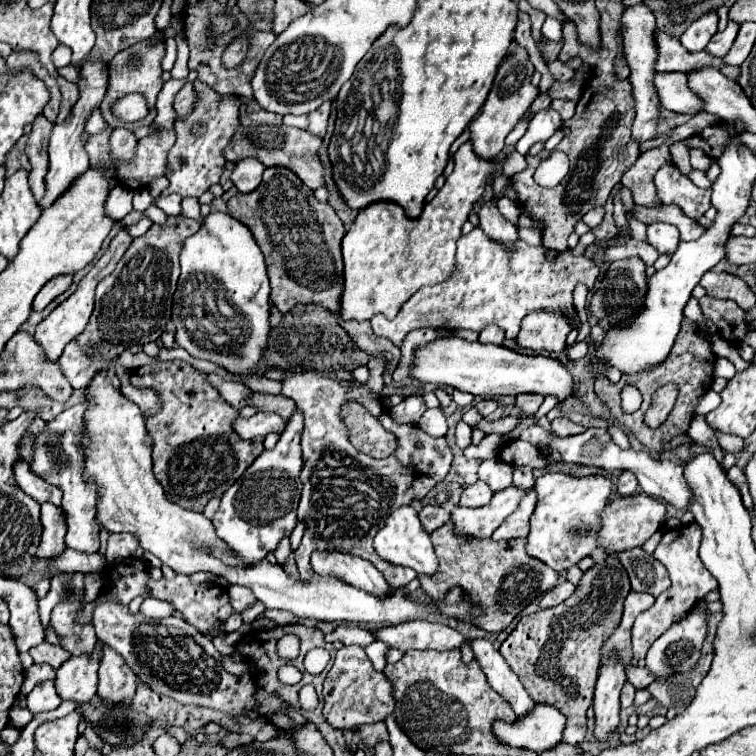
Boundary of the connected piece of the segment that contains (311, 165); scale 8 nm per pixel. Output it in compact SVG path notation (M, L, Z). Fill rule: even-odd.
M242 104L240 108L240 128L226 148L226 160L238 162L242 158L256 158L264 166L284 166L298 174L298 178L312 190L326 186L324 184L324 164L320 162L318 150L322 146L322 140L306 130L284 126L282 116L274 112L266 112L260 104Z

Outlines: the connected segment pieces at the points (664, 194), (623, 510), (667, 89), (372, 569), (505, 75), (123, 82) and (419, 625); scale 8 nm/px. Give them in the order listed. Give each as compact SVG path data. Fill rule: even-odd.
M674 164L662 166L654 176L654 184L656 184L658 198L664 204L680 206L684 210L684 214L690 218L698 220L712 206L710 204L712 188L702 190L702 188L694 186L692 180L688 176L684 176Z
M644 492L634 496L620 496L612 500L602 512L602 528L598 532L598 542L602 548L610 552L622 552L636 546L642 546L656 530L664 526L666 520L666 504L662 500L654 500Z
M670 72L670 74L656 74L656 90L660 96L662 108L694 116L702 112L702 100L690 92L686 86L686 74L684 72Z
M314 552L310 558L312 570L318 574L334 574L348 584L354 584L370 594L384 596L390 592L384 576L378 572L374 564L362 560L354 554L344 552Z
M516 44L516 50L508 58L504 58L504 62L498 68L494 86L488 94L486 104L482 106L482 112L470 124L470 134L472 134L470 140L472 140L474 152L478 152L478 156L496 158L500 154L500 150L504 148L504 138L508 136L508 132L516 126L516 122L528 110L528 106L540 96L540 88L532 86L532 82L530 82L532 72L534 72L534 66L530 62L528 52L520 44Z
M146 38L146 40L138 42L138 44L132 44L130 50L124 48L124 52L118 52L118 54L114 56L114 60L110 62L110 86L108 86L108 92L106 92L106 96L104 96L104 100L102 100L102 104L100 104L100 112L102 112L104 120L106 120L112 128L136 130L136 128L140 128L140 126L150 126L150 124L154 122L154 118L156 118L156 108L154 108L156 96L158 96L158 92L162 90L162 84L164 84L164 82L160 80L160 74L162 74L162 58L164 58L164 54L166 54L166 44L164 44L162 40L152 42L150 38ZM130 54L138 54L138 56L140 56L140 68L124 68ZM128 92L142 92L142 94L146 96L150 112L148 112L148 116L146 116L144 120L138 120L138 122L122 122L122 120L118 120L118 118L112 116L112 112L110 112L112 102L114 102L118 96L124 96L124 94L128 94Z
M426 620L380 628L380 630L374 630L372 634L376 640L400 652L408 652L412 648L450 650L450 648L460 648L462 642L466 640L454 628L446 624L438 624L438 622L426 622Z

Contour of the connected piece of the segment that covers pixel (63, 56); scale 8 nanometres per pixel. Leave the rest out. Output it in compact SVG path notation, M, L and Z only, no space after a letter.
M58 46L54 52L52 52L52 62L56 68L62 68L62 66L68 66L70 64L70 48L66 46Z

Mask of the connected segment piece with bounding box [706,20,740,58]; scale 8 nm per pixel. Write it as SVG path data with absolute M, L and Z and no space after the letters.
M729 20L726 30L717 32L712 37L712 40L708 42L706 52L710 52L712 56L718 56L718 58L726 56L726 52L728 52L728 50L730 50L730 46L734 44L734 36L738 34L739 28L740 24Z

